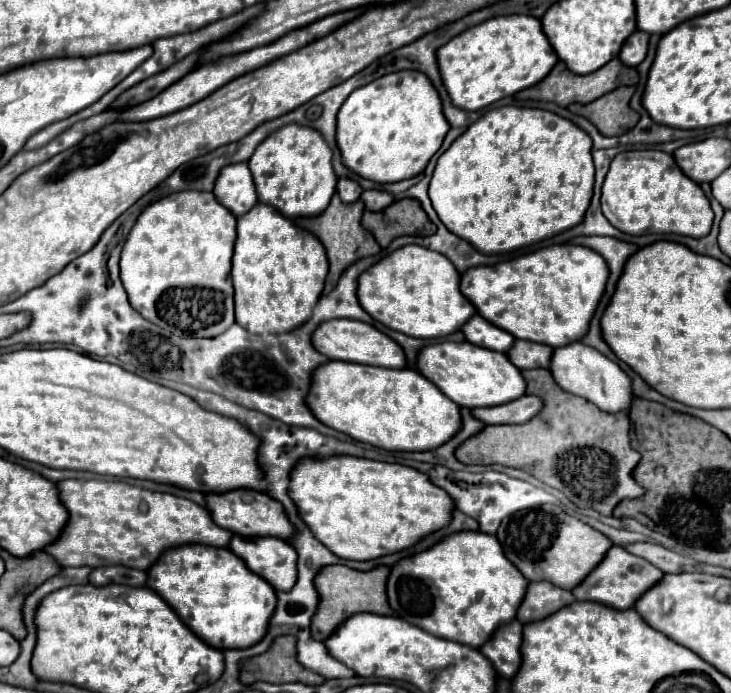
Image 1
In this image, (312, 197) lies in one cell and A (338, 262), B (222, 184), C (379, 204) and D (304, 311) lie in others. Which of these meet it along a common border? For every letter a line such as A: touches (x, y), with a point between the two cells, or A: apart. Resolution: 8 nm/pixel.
A: touches (323, 211)
B: touches (253, 181)
C: apart
D: touches (276, 210)

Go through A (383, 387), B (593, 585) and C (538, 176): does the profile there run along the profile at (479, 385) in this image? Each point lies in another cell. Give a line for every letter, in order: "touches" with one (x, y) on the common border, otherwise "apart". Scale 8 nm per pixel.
A: touches (438, 389)
B: apart
C: apart

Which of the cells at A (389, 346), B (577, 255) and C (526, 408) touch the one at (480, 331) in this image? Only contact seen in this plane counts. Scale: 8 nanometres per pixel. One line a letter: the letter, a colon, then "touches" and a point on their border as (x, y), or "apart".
A: apart
B: touches (496, 325)
C: apart

